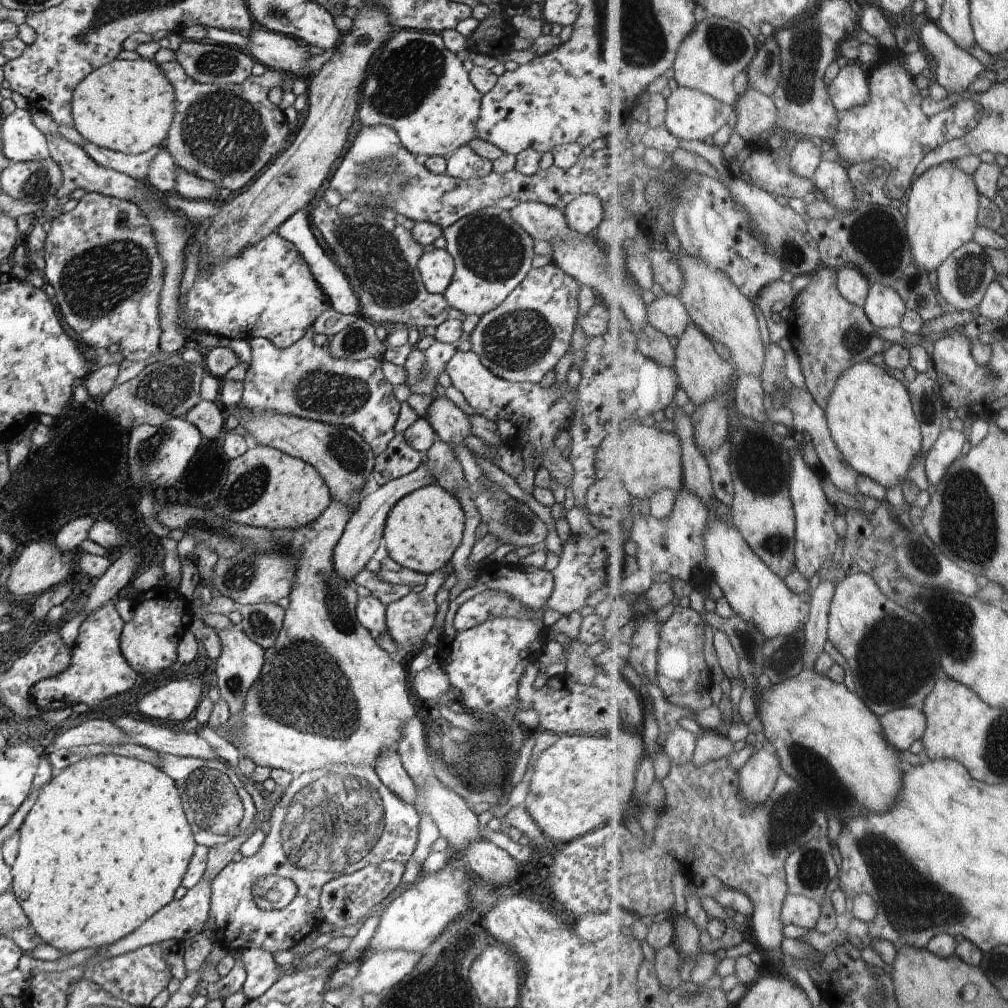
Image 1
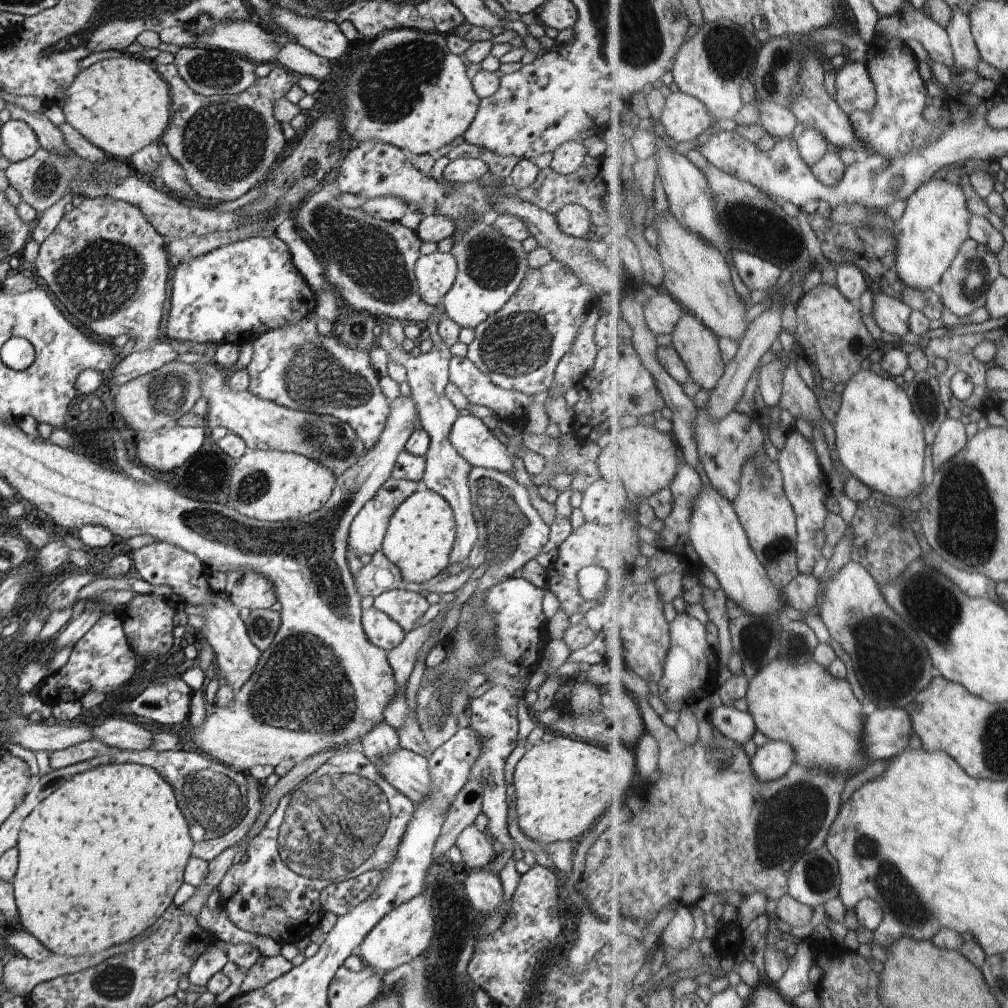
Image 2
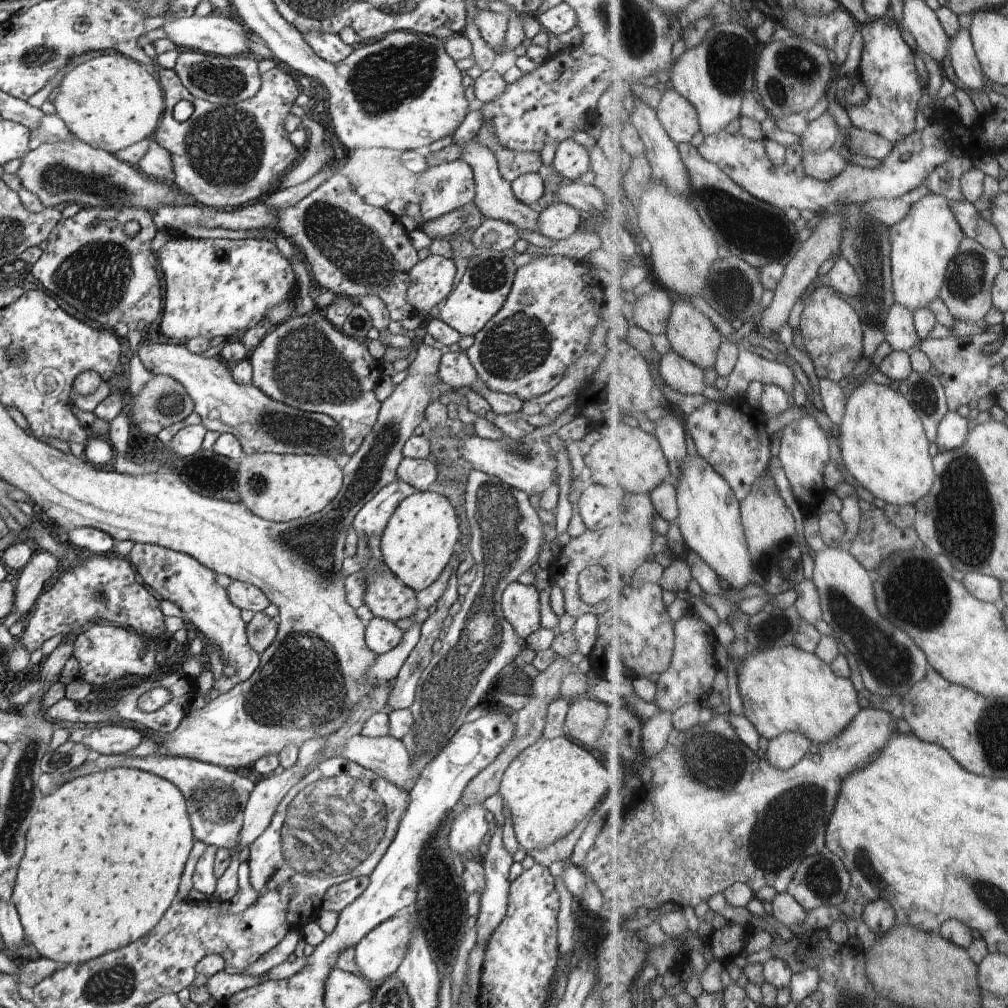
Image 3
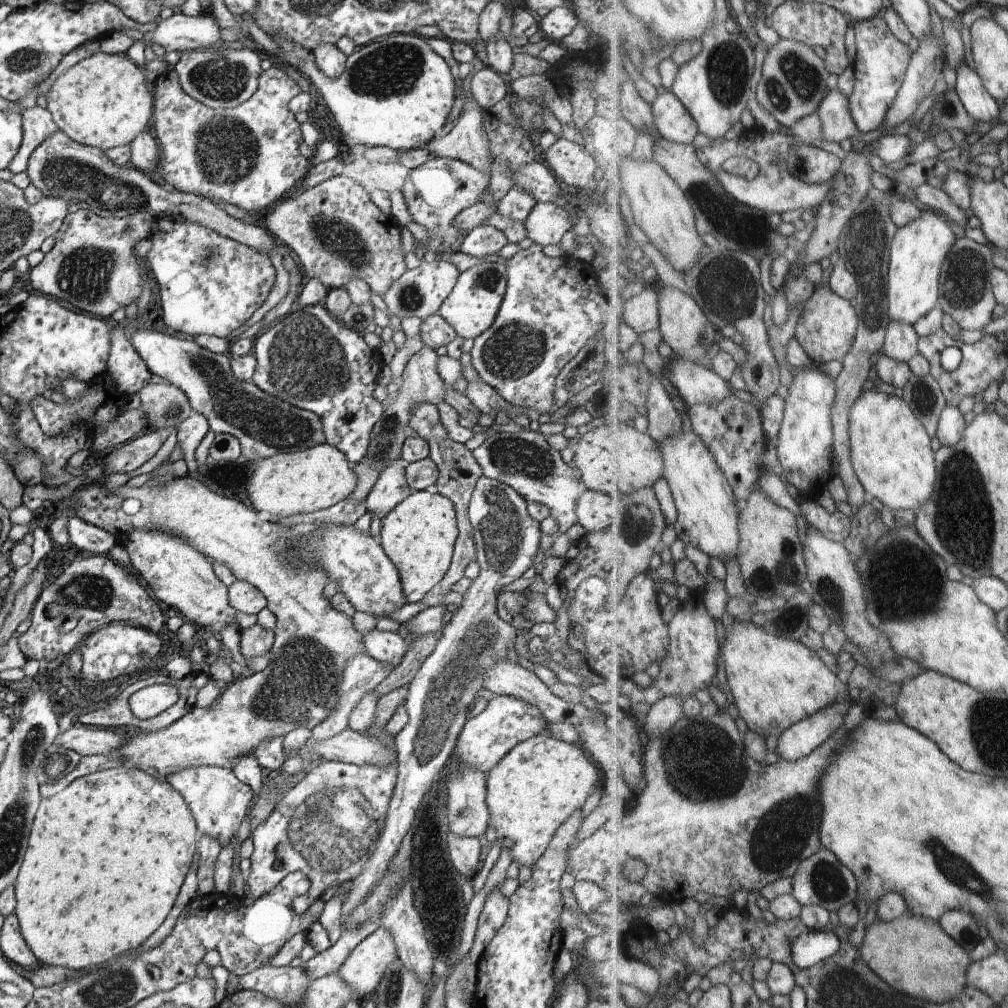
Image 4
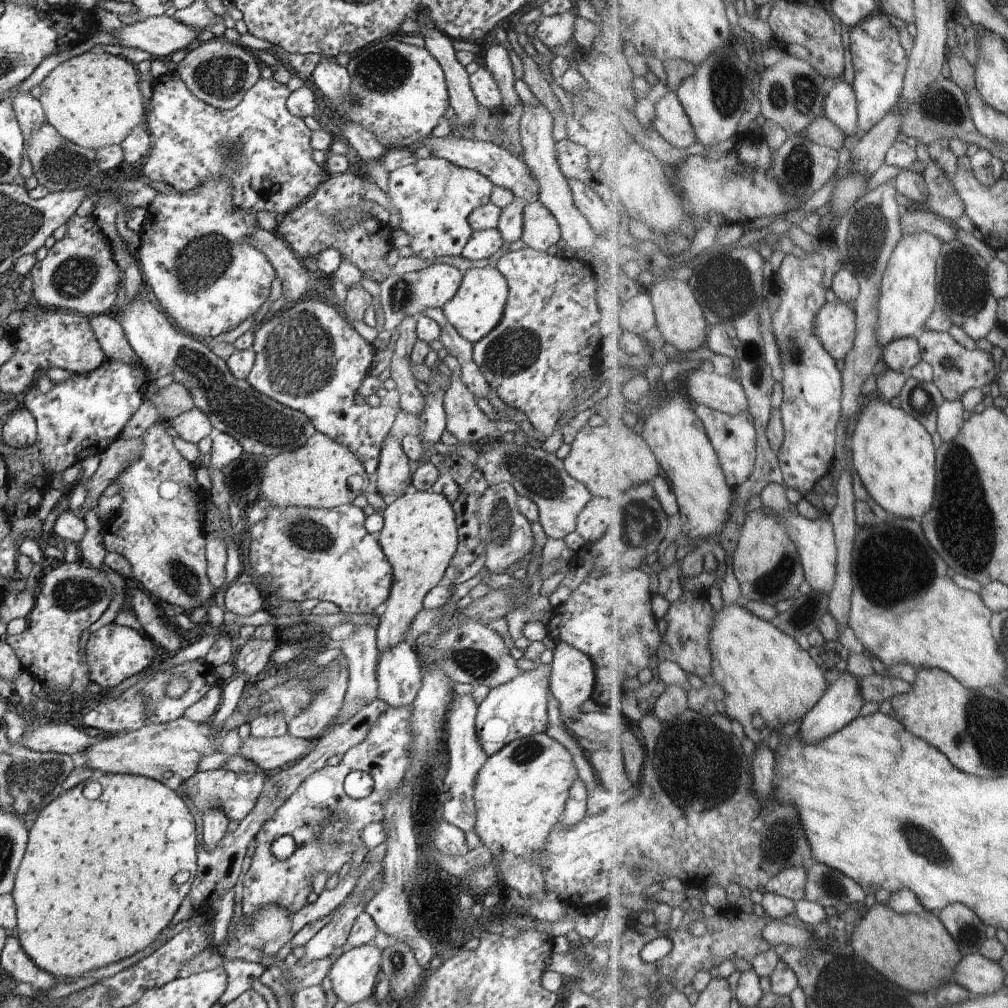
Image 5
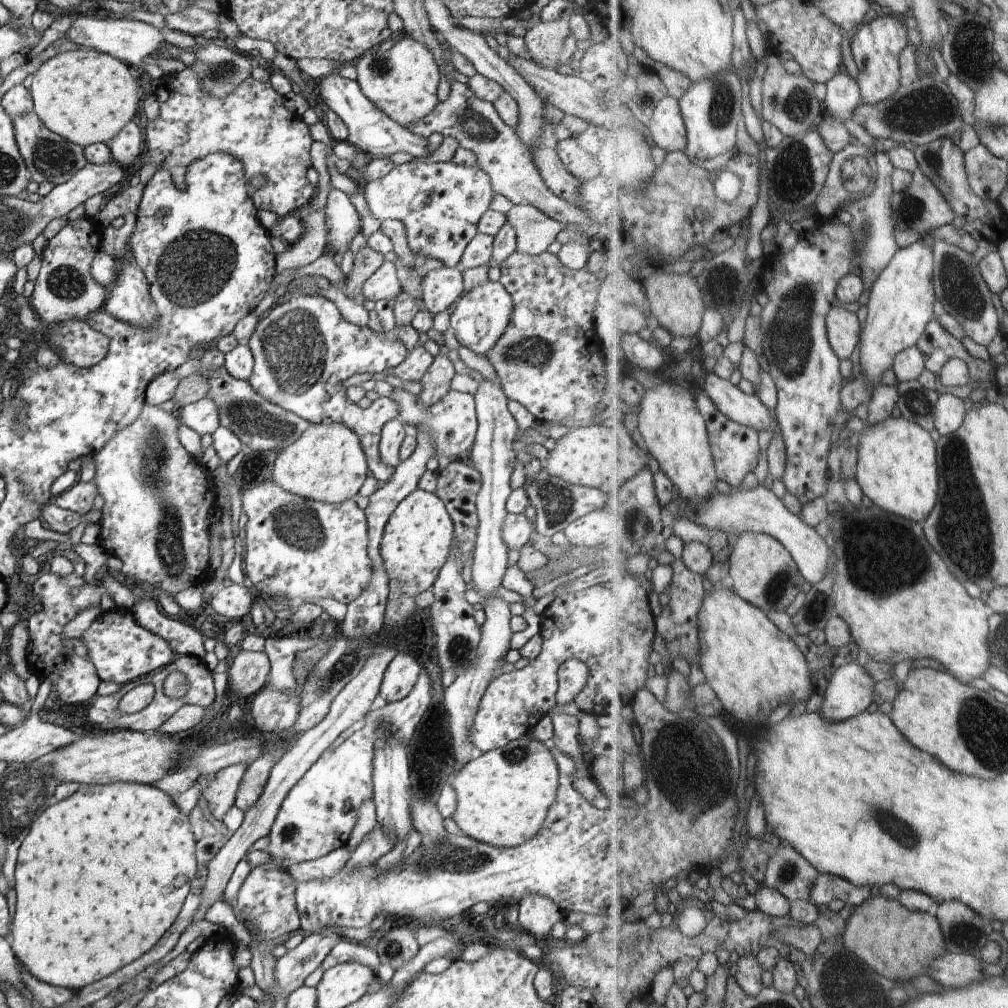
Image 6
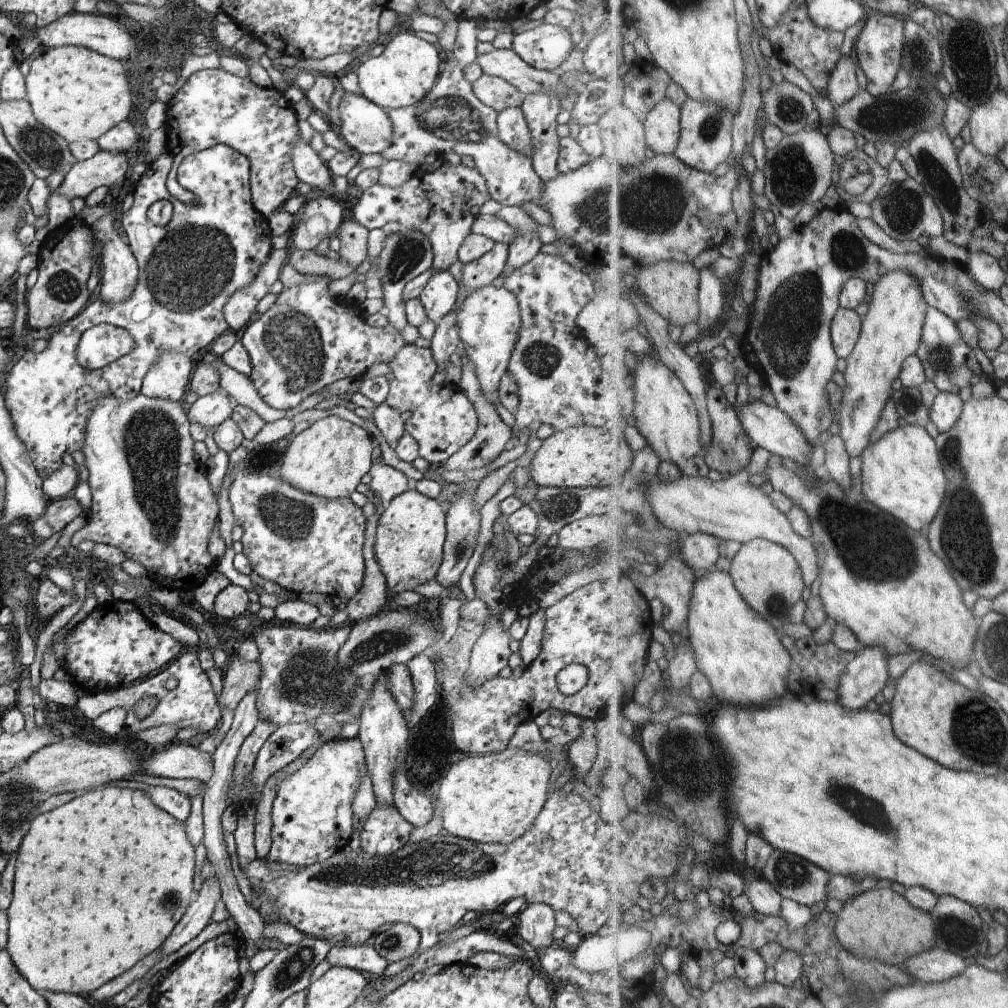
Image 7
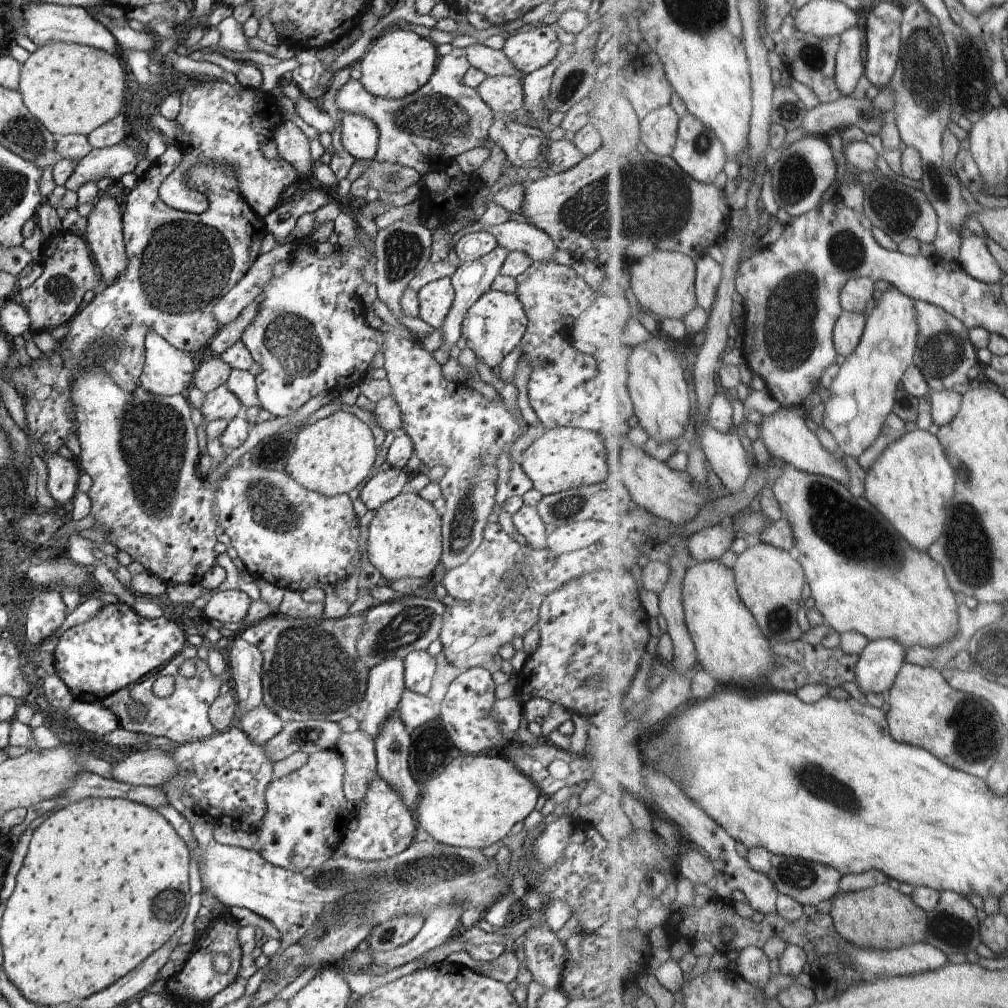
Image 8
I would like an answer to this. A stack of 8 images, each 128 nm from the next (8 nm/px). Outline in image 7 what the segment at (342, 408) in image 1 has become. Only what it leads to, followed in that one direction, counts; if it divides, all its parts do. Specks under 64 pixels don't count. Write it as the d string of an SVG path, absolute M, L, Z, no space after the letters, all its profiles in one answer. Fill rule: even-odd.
M328 276L320 277L323 277L322 280L312 280L312 282L304 282L302 284L294 285L291 288L284 288L283 291L279 293L279 298L271 309L266 313L256 315L255 318L249 322L248 326L240 332L241 343L244 345L244 348L246 348L251 358L252 372L250 377L252 382L254 383L260 398L263 398L264 402L268 406L272 406L272 408L283 411L286 411L289 408L296 408L296 406L298 406L302 400L308 398L310 394L322 390L325 386L331 385L337 380L348 377L362 377L370 366L374 366L374 364L378 364L378 362L389 364L400 350L402 350L402 347L407 344L400 333L398 333L398 329L391 324L386 325L384 328L370 326L362 319L358 303L354 302L354 300L347 300L346 296L343 295L340 298L333 297L330 283L332 280L330 280ZM376 443L376 454L375 454L373 463L371 464L370 470L368 472L367 481L368 483L370 483L372 490L374 490L376 494L378 494L378 496L380 497L380 500L384 504L388 504L388 502L390 502L395 496L402 494L404 491L409 490L412 487L412 482L407 478L406 475L404 475L404 473L384 463L384 459L382 459L382 457L380 456L380 453L377 451L377 443Z

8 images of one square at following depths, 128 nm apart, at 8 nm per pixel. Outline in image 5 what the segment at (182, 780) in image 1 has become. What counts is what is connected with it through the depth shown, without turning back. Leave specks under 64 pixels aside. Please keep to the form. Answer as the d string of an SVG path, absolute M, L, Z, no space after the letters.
M209 769L194 773L183 782L184 788L177 788L182 796L194 810L202 810L204 805L210 804L219 807L229 820L244 820L256 806L262 794L266 776L262 770L252 773L235 773L224 769Z

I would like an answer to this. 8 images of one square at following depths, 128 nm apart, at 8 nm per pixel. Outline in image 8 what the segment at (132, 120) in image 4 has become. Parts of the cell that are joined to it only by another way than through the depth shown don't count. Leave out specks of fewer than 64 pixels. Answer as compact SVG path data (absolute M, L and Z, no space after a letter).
M51 42L38 47L21 65L19 93L51 135L88 136L120 115L129 73L119 54L78 43Z

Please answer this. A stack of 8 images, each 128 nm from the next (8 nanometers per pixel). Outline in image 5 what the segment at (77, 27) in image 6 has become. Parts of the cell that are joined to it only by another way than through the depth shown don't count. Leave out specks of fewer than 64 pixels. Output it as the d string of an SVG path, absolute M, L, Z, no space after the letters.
M172 16L148 17L136 24L125 25L113 36L120 38L121 46L139 48L152 54L154 60L169 60L178 50L190 48L199 31Z

